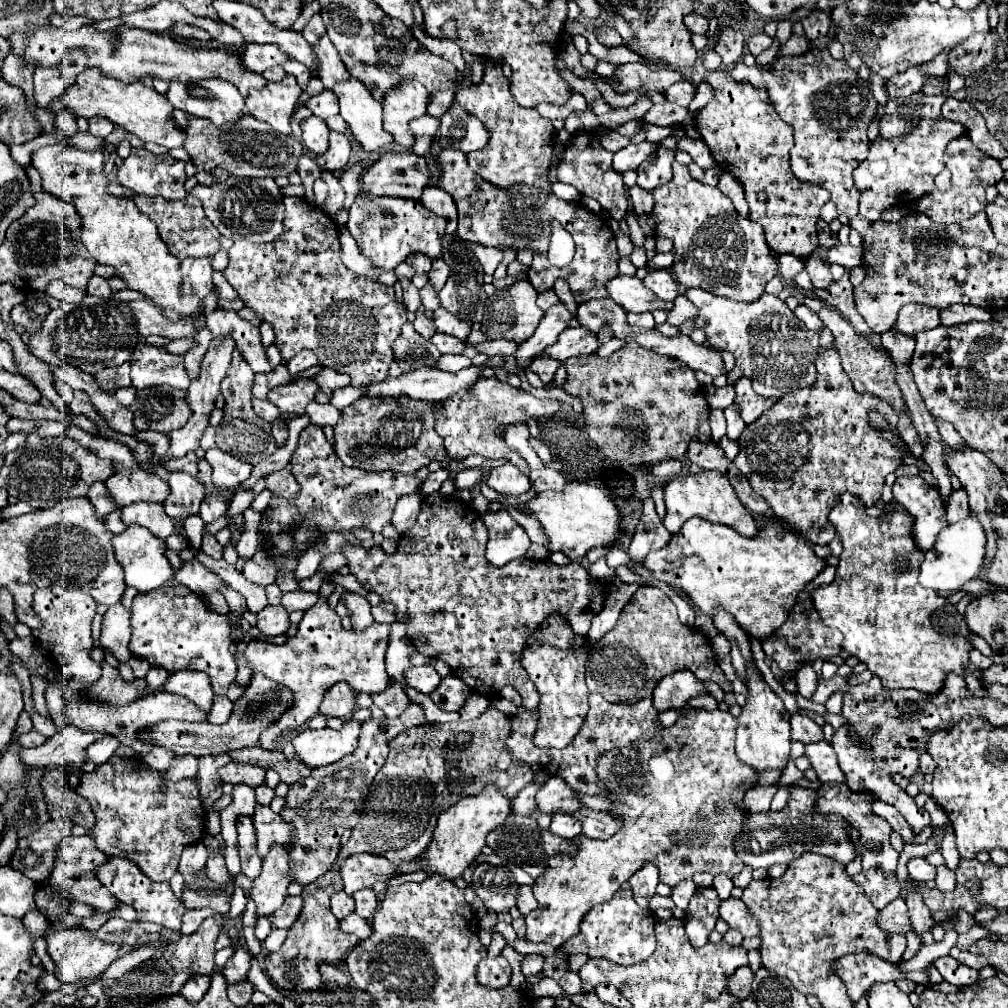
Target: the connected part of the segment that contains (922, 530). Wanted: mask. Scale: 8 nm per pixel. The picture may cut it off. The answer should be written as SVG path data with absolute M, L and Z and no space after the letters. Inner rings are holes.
M898 477L892 493L894 501L914 517L912 539L916 547L928 551L936 533L948 525L940 493L932 485L924 483L922 477Z

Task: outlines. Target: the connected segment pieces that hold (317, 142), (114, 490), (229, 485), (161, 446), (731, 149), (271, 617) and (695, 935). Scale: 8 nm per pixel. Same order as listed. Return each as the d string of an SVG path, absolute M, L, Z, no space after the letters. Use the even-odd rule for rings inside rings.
M312 115L306 121L302 121L300 127L302 127L302 145L308 151L312 151L314 155L326 153L326 149L328 149L328 127L324 121Z
M86 433L86 449L90 453L94 453L96 457L100 459L112 459L114 463L114 475L106 481L106 489L108 489L108 495L112 497L112 501L116 503L116 507L124 507L124 505L130 505L134 501L164 501L166 495L170 493L170 487L166 481L162 481L160 477L156 475L150 475L146 473L144 469L140 469L132 457L132 451L128 449L128 445L124 443L118 443L118 441L108 441L108 439L102 439L102 437L96 437L96 435L90 435Z
M212 447L206 451L206 461L214 469L212 483L216 487L220 487L222 491L230 491L230 489L238 487L242 481L246 481L250 477L250 471L252 471L250 463L240 461L240 459L224 453L218 447Z
M146 431L146 433L138 433L136 435L138 441L146 441L152 449L152 459L160 459L160 455L164 455L168 451L168 437L164 437L162 433L156 431Z
M718 69L712 71L708 75L708 83L714 87L714 99L696 113L694 117L694 125L700 131L704 143L710 147L710 153L714 157L714 161L718 163L720 169L724 169L726 173L734 175L736 179L740 179L744 193L746 193L746 201L748 201L748 219L760 223L764 227L766 233L766 241L768 247L772 251L776 251L778 255L782 253L790 253L796 257L808 257L818 249L818 233L816 233L816 221L820 215L820 207L830 199L826 189L820 189L818 185L802 185L802 181L796 181L796 177L792 177L790 171L790 149L794 145L792 141L792 127L786 125L784 121L780 121L778 113L772 109L766 91L752 87L750 83L738 83L734 81L728 71Z
M268 605L264 607L258 615L258 621L256 621L256 627L260 629L262 635L266 637L274 637L274 635L280 635L280 633L286 633L288 627L290 627L290 621L288 621L288 613L282 605Z
M712 887L698 889L688 905L684 917L684 929L692 947L702 947L708 943L708 935L718 919L718 895Z

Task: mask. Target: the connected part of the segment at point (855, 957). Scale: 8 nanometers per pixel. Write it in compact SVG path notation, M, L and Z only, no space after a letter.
M854 953L844 955L834 961L834 973L842 977L850 999L856 1003L874 981L898 981L912 979L916 985L934 987L926 971L918 973L902 973L898 965L882 961L880 957L870 953Z

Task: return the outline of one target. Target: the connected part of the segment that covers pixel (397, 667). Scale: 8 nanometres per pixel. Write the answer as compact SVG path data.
M394 621L390 627L390 643L388 643L388 651L386 651L386 669L388 669L388 675L394 677L402 687L406 687L402 673L404 673L404 669L410 667L408 657L412 653L414 653L414 645L406 637L406 623Z

